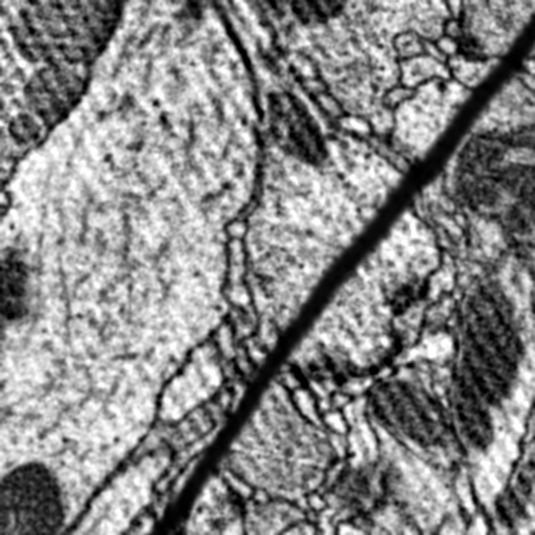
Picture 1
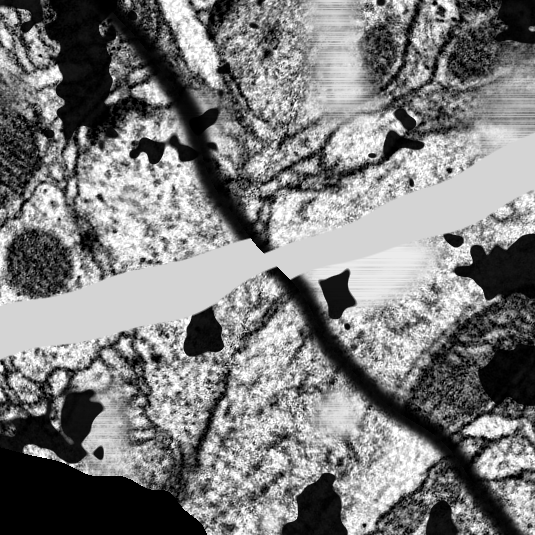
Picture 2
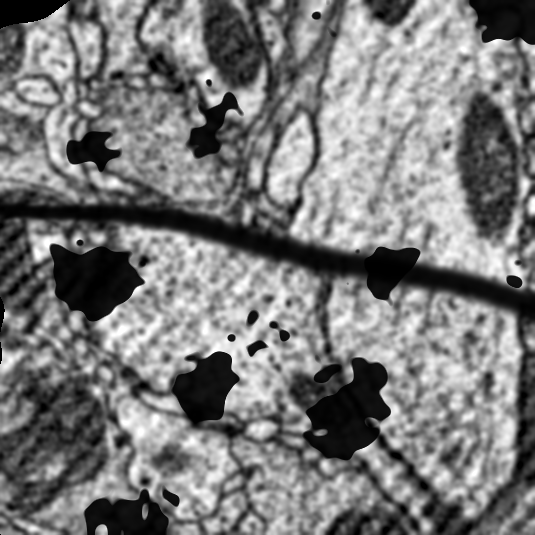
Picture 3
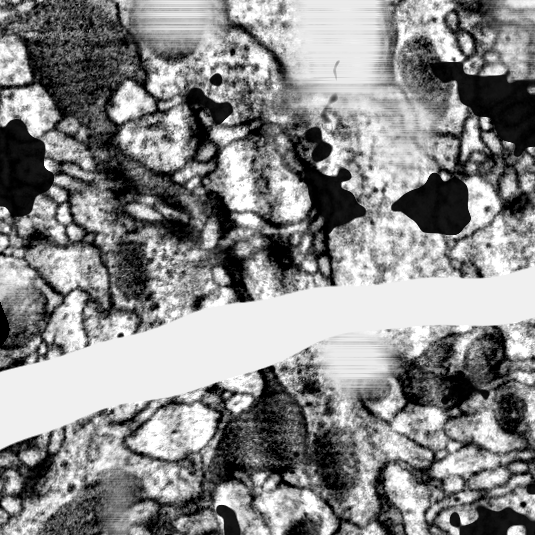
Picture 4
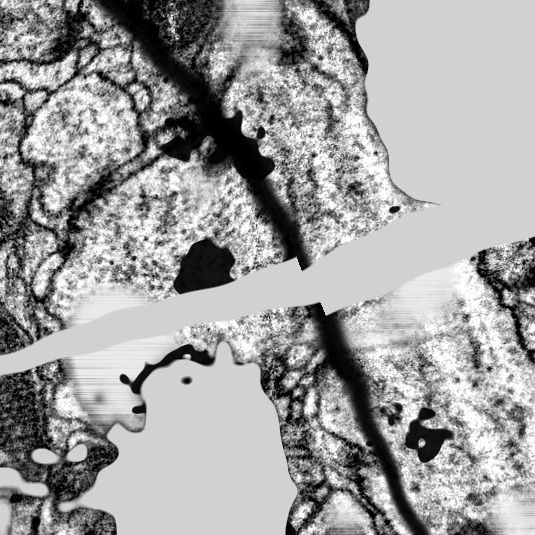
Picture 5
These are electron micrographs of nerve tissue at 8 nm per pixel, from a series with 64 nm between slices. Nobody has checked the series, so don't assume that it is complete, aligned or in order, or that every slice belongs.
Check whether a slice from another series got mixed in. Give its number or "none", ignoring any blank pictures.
4

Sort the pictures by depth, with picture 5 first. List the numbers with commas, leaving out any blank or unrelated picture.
5, 1, 3, 2

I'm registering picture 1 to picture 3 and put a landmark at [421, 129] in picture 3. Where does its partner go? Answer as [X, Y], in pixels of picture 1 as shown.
[65, 359]

